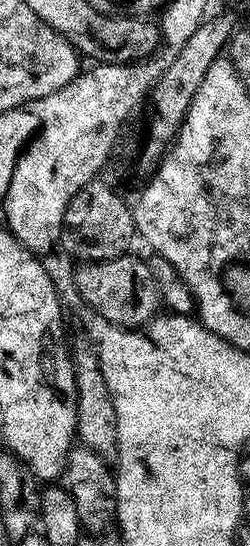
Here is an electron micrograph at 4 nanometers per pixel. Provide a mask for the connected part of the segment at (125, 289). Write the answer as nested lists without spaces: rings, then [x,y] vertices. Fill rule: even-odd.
[[[127,253],[116,259],[104,261],[85,261],[77,265],[74,270],[76,292],[81,299],[85,298],[87,305],[96,310],[110,324],[122,326],[125,330],[134,330],[147,327],[153,318],[157,317],[162,310],[160,287],[156,284],[156,277],[152,275],[152,267],[147,261],[135,258],[135,253]]]

